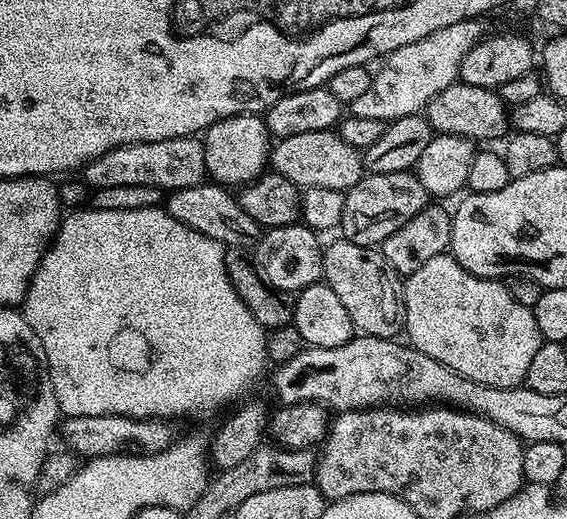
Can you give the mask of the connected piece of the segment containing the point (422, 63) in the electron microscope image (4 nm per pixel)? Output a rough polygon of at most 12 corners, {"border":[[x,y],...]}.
{"border":[[455,21],[390,51],[352,114],[424,112],[486,34]]}

